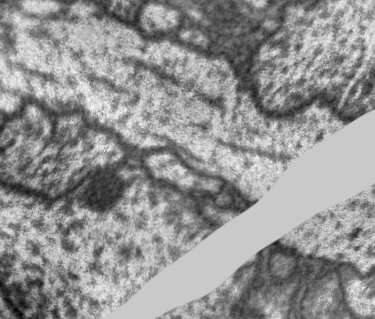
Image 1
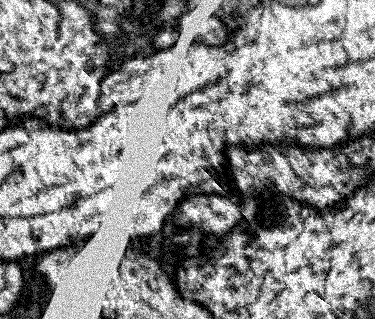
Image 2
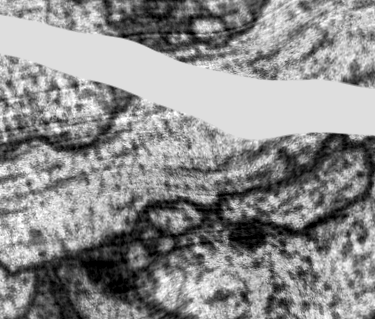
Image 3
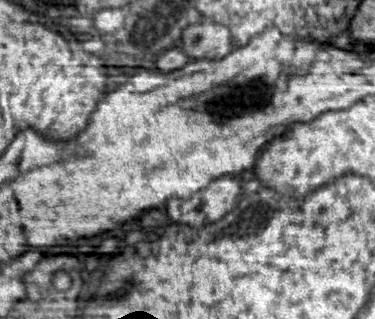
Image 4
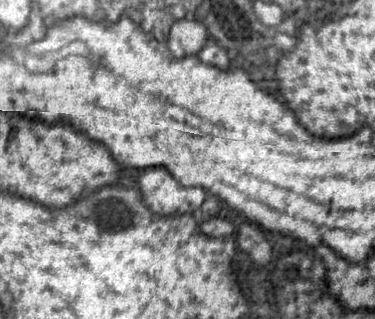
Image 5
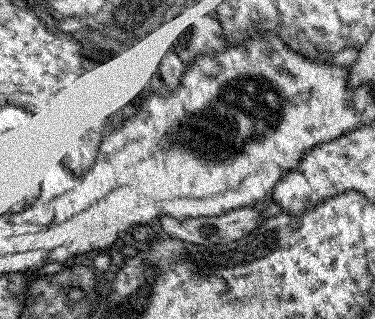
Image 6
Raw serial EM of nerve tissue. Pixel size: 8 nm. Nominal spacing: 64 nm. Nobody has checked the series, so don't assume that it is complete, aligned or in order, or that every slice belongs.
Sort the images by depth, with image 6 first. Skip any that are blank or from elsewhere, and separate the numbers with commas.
6, 4, 5, 1, 3, 2

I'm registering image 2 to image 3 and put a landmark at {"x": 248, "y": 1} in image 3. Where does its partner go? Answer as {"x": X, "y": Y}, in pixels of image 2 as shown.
{"x": 246, "y": 2}

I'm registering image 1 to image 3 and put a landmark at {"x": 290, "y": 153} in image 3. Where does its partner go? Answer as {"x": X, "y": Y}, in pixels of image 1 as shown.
{"x": 75, "y": 114}

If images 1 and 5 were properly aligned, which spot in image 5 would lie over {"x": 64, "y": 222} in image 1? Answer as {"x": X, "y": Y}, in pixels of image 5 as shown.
{"x": 66, "y": 238}

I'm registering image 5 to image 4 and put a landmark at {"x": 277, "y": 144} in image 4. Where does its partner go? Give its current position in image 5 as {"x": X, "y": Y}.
{"x": 84, "y": 145}

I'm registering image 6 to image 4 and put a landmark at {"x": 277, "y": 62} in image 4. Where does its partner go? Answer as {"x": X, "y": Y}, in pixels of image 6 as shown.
{"x": 281, "y": 68}

